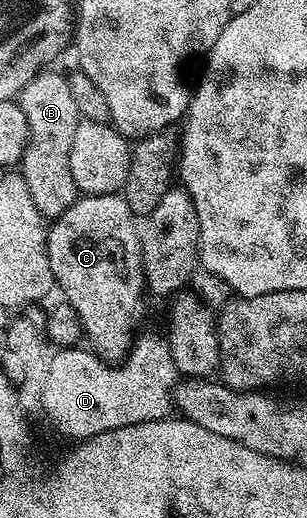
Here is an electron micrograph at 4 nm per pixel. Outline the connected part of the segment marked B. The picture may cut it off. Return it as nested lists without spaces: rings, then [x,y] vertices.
[[[47,73],[35,75],[18,94],[16,101],[21,106],[30,129],[30,139],[26,141],[26,150],[22,154],[20,173],[28,184],[43,219],[53,220],[68,212],[68,208],[72,208],[72,204],[80,197],[76,180],[72,178],[70,163],[80,115],[70,78],[67,75]]]

